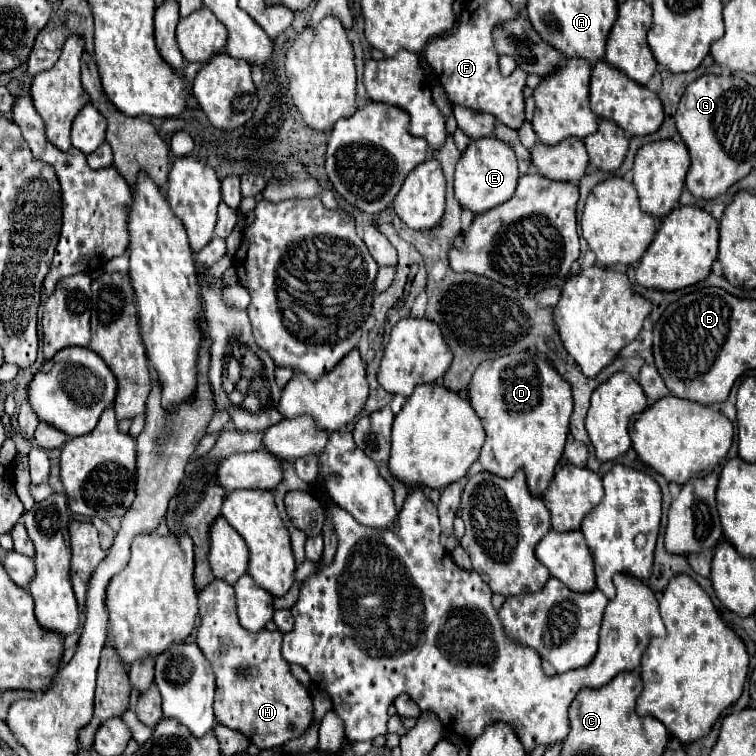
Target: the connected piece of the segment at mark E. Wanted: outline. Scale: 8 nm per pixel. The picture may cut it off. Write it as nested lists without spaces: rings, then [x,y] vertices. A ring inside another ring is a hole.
[[[493,136],[471,140],[455,170],[455,198],[461,204],[461,208],[471,210],[473,214],[481,214],[507,202],[515,194],[517,180],[517,158],[509,144],[503,144]]]

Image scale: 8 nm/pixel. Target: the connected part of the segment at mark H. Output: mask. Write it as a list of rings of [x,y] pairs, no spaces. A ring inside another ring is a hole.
[[[215,580],[215,584],[209,584],[199,592],[199,618],[201,624],[197,628],[195,644],[201,648],[201,652],[207,656],[213,674],[215,674],[215,716],[217,722],[243,732],[259,750],[265,748],[277,748],[285,744],[291,738],[301,736],[309,726],[313,718],[313,704],[309,690],[289,672],[289,664],[281,656],[281,640],[283,634],[279,630],[267,632],[249,632],[239,626],[235,620],[235,602],[233,602],[233,586],[221,580]]]

